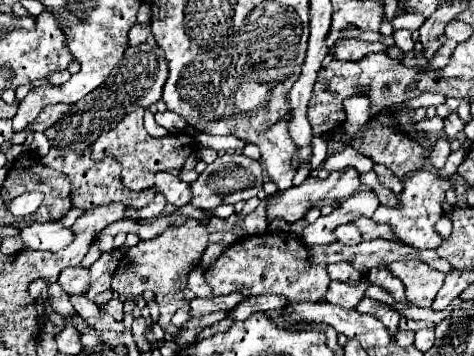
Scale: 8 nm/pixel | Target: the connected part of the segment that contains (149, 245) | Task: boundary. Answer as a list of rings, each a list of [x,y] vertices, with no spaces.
[[[189,218],[183,226],[171,226],[163,234],[153,240],[141,240],[137,246],[125,252],[119,262],[117,272],[113,272],[111,290],[121,296],[139,296],[145,290],[151,290],[157,298],[161,316],[159,326],[167,328],[171,324],[173,314],[185,304],[185,300],[193,300],[195,294],[187,290],[187,274],[201,262],[201,256],[207,248],[207,236],[213,232],[213,224],[199,224]]]

